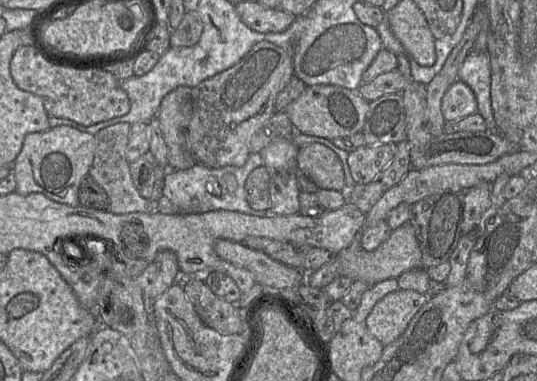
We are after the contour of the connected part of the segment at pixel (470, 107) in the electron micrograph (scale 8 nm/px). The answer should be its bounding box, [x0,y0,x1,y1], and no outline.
[441,80,477,122]

